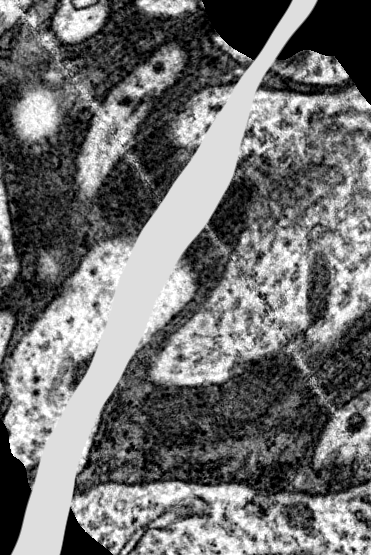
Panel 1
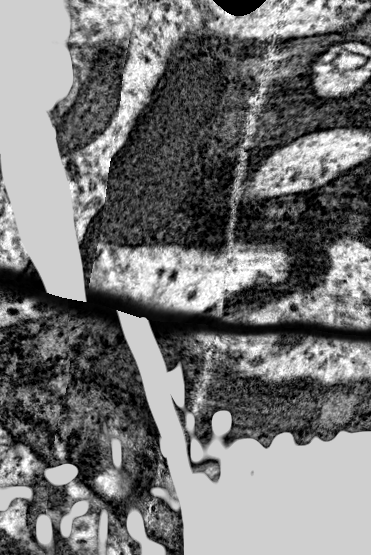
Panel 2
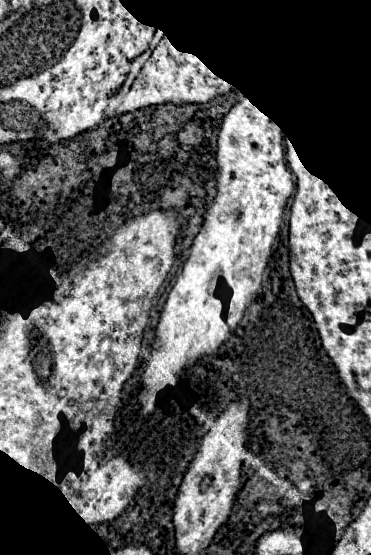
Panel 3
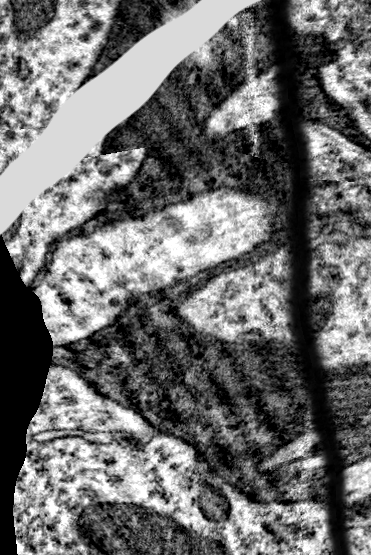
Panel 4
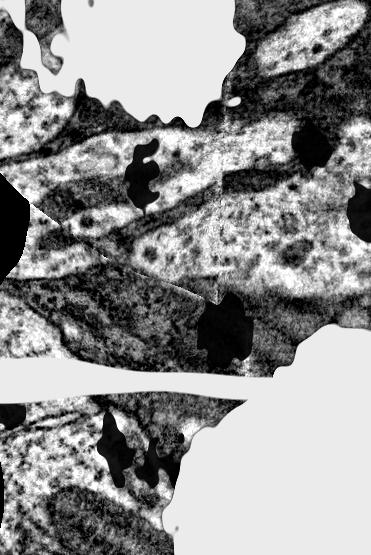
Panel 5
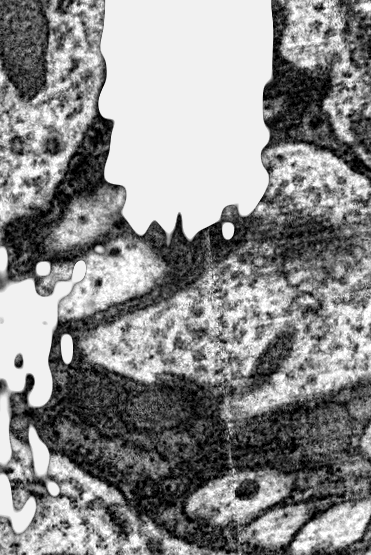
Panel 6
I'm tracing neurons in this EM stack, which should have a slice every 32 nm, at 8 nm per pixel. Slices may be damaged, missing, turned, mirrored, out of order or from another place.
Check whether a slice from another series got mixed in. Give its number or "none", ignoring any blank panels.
none

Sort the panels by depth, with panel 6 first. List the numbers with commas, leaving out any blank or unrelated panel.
6, 1, 4, 3, 2, 5

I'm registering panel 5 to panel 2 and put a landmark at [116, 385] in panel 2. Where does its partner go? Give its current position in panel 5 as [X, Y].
[193, 362]

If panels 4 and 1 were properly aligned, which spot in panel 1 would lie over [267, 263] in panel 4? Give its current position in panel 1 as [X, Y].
[218, 298]

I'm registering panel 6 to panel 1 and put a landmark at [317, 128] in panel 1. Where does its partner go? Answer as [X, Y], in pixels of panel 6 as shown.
[359, 213]

